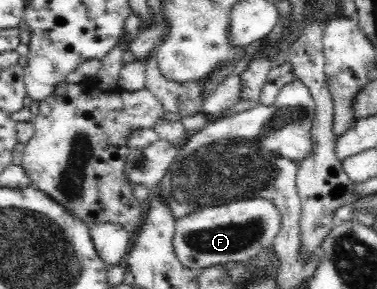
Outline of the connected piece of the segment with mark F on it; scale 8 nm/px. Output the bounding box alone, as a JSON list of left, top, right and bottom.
[174,198,281,270]

